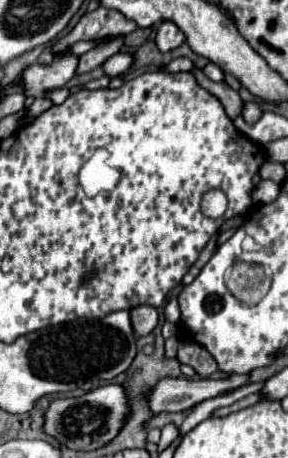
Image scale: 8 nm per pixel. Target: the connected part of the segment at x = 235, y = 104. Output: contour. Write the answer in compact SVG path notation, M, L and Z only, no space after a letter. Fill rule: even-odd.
M200 68L194 70L194 76L196 76L196 80L198 80L198 84L200 84L202 88L206 88L210 94L214 94L214 96L222 102L222 106L224 106L224 110L226 110L226 114L228 114L230 118L236 118L236 116L240 114L242 98L236 96L236 90L232 90L228 84L208 80Z

